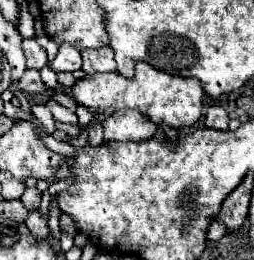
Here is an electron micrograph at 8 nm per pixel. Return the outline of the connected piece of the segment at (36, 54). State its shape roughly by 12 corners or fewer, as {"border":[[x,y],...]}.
{"border":[[36,39],[24,41],[26,67],[38,69],[48,65],[48,55]]}

